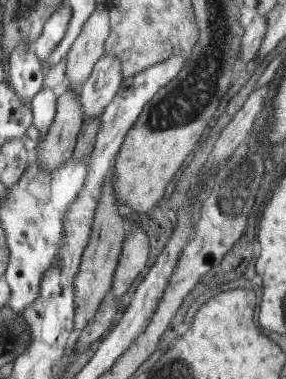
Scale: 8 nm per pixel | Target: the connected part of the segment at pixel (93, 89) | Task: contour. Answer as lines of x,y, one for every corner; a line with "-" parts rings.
106,53
97,62
92,76
79,93
85,120
103,114
116,98
124,82
122,64
121,58

